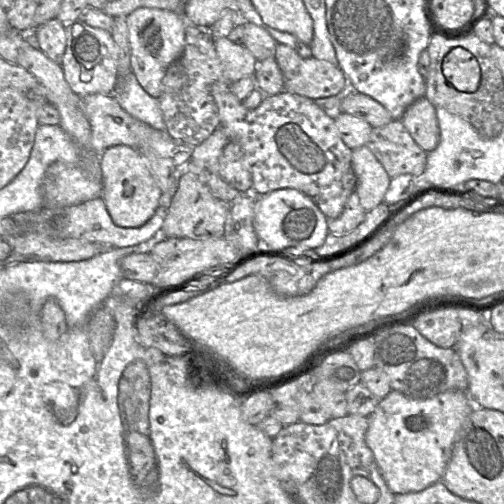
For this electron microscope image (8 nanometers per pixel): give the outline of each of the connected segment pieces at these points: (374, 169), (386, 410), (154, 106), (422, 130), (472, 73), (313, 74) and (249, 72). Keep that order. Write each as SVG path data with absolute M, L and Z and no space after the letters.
M366 145L352 150L351 162L356 176L355 192L368 212L383 202L391 178Z
M450 390L423 399L391 391L368 416L365 436L389 489L396 494L419 492L440 481L454 443L474 409L467 391Z
M132 71L119 79L111 95L115 97L121 108L131 116L156 130L166 131L159 100L151 97L141 87Z
M424 96L415 100L404 112L401 122L416 144L425 152L433 151L440 141L436 108Z
M456 47L444 57L442 72L447 82L460 92L474 92L480 85L479 62L464 48Z
M277 43L275 59L283 75L284 91L316 100L335 96L351 88L338 65L316 59L313 56L302 58L288 45Z
M222 37L215 40L215 48L223 66L224 77L229 82L254 76L258 61L244 45Z

